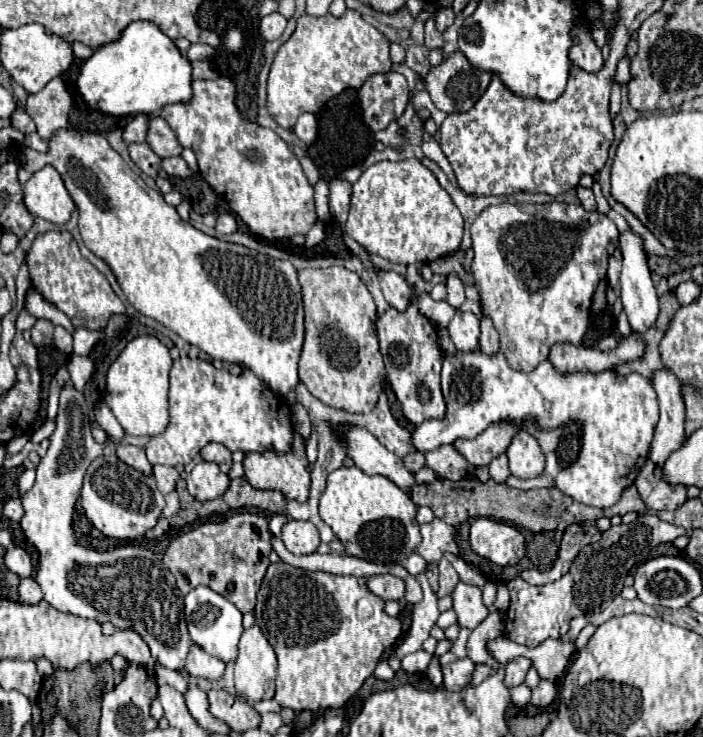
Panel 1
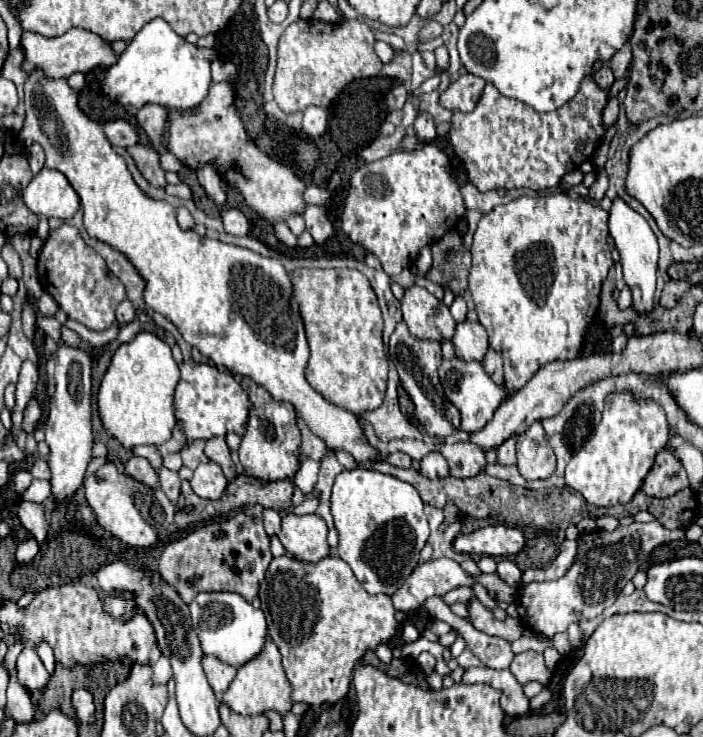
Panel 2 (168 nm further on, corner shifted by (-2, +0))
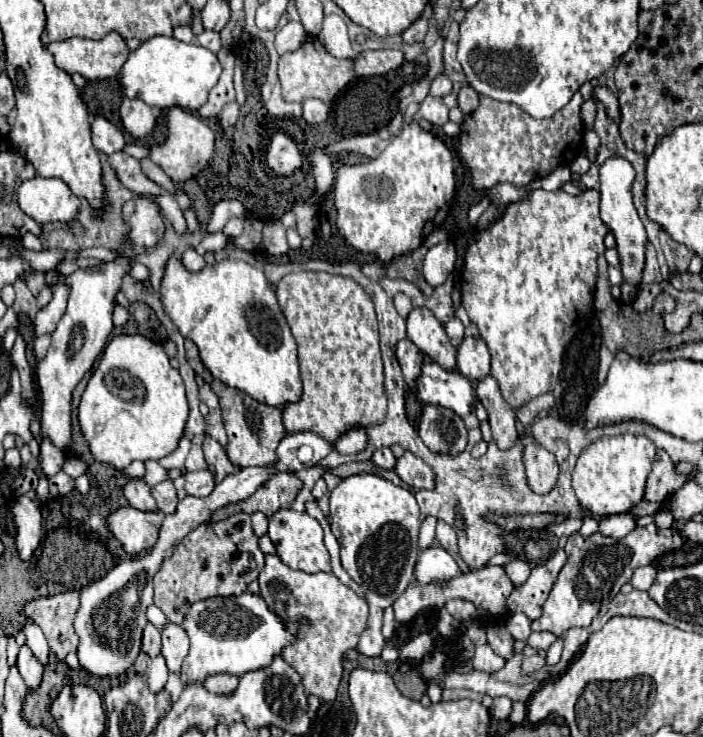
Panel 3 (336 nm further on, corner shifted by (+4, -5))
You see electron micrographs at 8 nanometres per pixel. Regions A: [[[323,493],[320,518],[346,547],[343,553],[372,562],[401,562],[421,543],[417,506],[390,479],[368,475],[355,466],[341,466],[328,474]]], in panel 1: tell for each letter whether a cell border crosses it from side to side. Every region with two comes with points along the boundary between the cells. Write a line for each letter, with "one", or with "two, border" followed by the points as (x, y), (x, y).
A: one

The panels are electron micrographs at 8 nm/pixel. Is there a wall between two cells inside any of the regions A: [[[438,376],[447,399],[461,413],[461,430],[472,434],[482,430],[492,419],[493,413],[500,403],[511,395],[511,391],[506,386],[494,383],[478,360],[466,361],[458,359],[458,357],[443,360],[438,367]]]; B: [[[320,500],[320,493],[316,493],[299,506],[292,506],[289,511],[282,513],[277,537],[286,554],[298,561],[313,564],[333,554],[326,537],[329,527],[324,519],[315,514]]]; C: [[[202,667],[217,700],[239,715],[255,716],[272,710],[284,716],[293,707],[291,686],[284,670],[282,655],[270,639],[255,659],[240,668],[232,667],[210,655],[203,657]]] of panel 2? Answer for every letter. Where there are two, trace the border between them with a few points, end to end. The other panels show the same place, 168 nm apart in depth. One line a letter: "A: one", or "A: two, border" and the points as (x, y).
A: one
B: two, border (287, 511), (296, 514), (314, 514)
C: two, border (237, 668), (234, 677), (221, 694), (220, 700)

